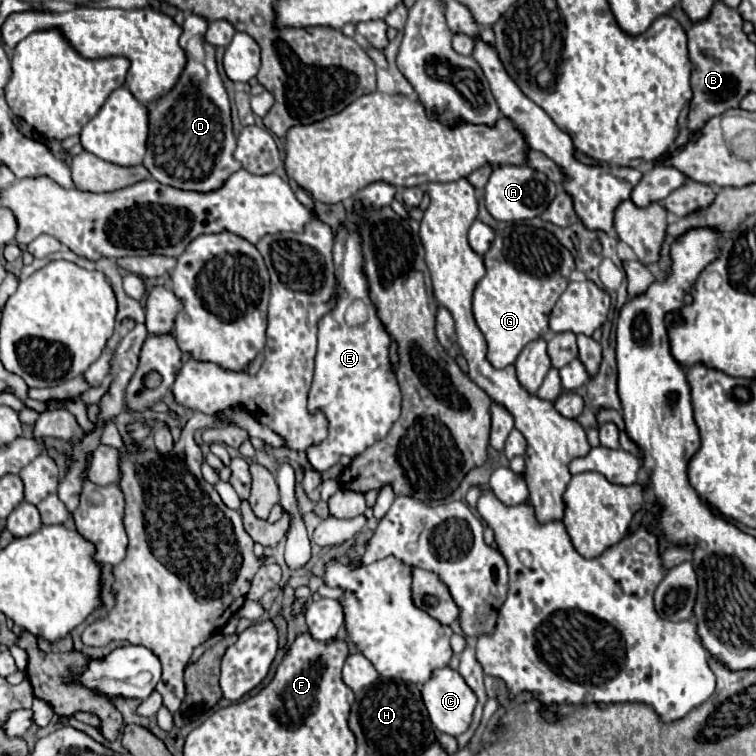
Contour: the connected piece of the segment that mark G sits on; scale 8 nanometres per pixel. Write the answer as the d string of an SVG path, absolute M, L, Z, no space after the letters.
M511 223L499 231L483 261L487 273L473 293L473 317L485 335L489 363L503 369L515 363L527 343L549 335L549 315L567 289L575 263L571 253L549 231L525 223Z

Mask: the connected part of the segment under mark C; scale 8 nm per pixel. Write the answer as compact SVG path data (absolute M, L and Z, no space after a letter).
M443 667L443 669L435 669L433 671L433 677L423 685L421 689L421 695L423 695L423 703L427 707L427 713L429 713L429 719L431 723L441 731L441 733L447 733L447 735L461 735L465 733L465 729L469 729L469 721L471 721L471 715L473 715L473 707L477 703L477 697L475 693L465 685L463 677L453 671L451 667Z

